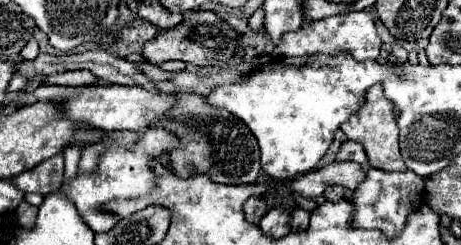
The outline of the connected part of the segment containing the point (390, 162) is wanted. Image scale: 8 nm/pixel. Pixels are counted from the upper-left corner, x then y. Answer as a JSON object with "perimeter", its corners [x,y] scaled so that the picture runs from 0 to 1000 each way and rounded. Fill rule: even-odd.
{"perimeter":[[[813,343],[796,367],[792,433],[757,498],[748,498],[740,514],[740,531],[753,555],[753,571],[787,588],[805,686],[822,686],[835,702],[883,694],[870,629],[866,629],[866,522],[861,522],[861,498],[852,473],[852,424],[831,392],[831,359],[822,343]]]}

